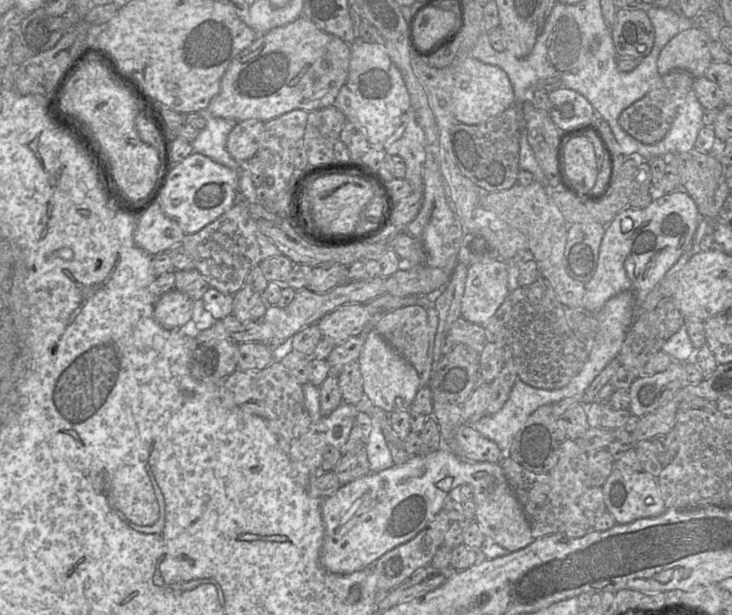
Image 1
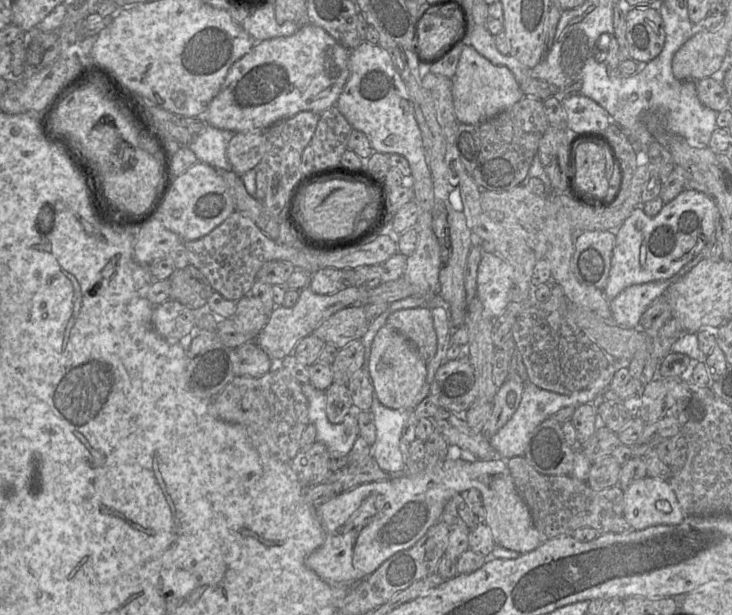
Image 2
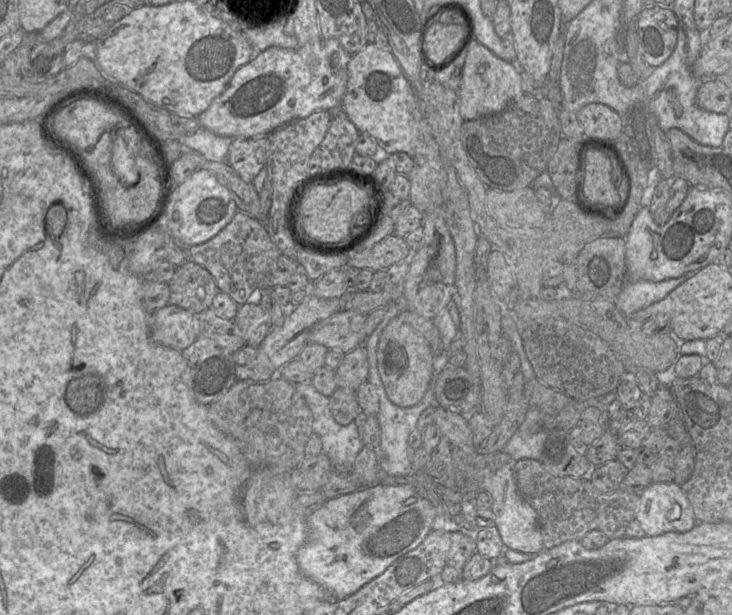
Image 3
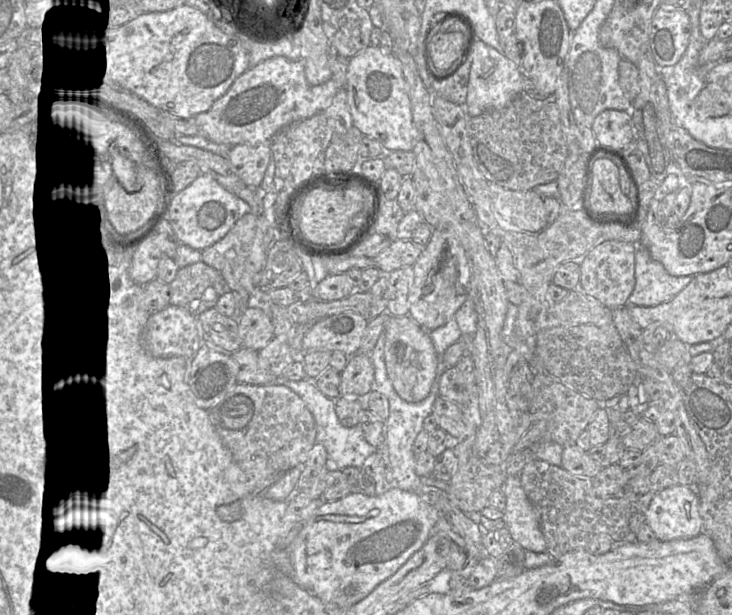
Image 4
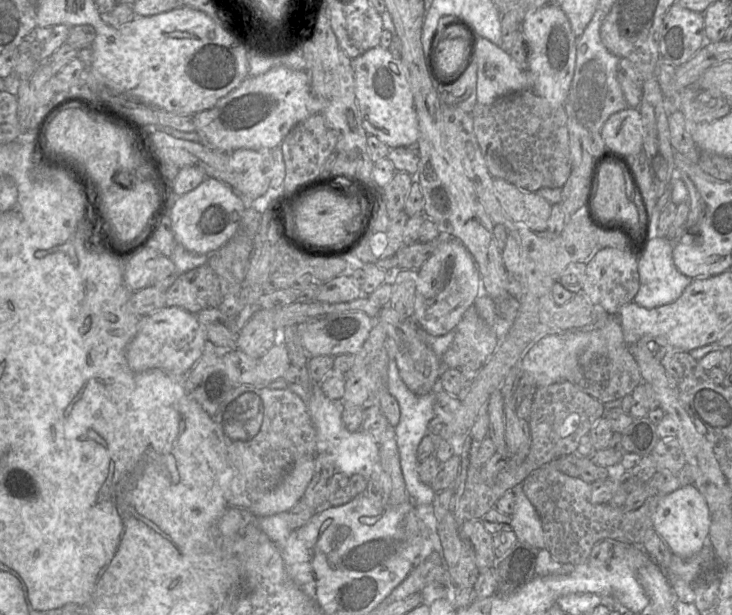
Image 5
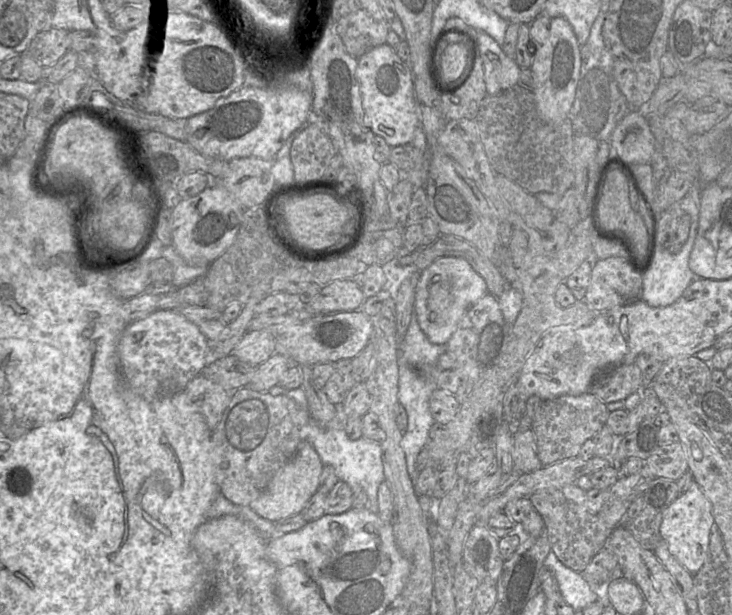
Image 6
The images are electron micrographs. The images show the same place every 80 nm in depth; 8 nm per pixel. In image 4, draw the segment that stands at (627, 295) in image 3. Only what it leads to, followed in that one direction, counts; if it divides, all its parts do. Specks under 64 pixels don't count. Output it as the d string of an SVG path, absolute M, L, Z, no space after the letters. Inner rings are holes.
M636 245L635 286L627 305L657 306L671 301L695 275L672 276L664 266L652 259L648 250Z

